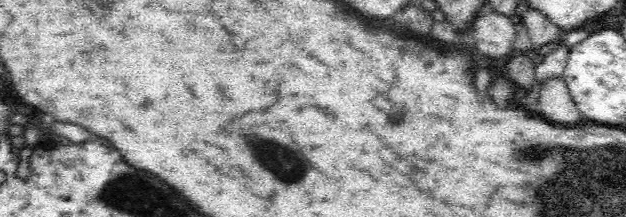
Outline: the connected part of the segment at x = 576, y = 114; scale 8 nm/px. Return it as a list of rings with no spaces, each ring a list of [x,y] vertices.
[[[553,77],[541,83],[539,109],[541,109],[541,117],[553,123],[577,125],[587,121],[587,118],[577,109],[562,77]]]

